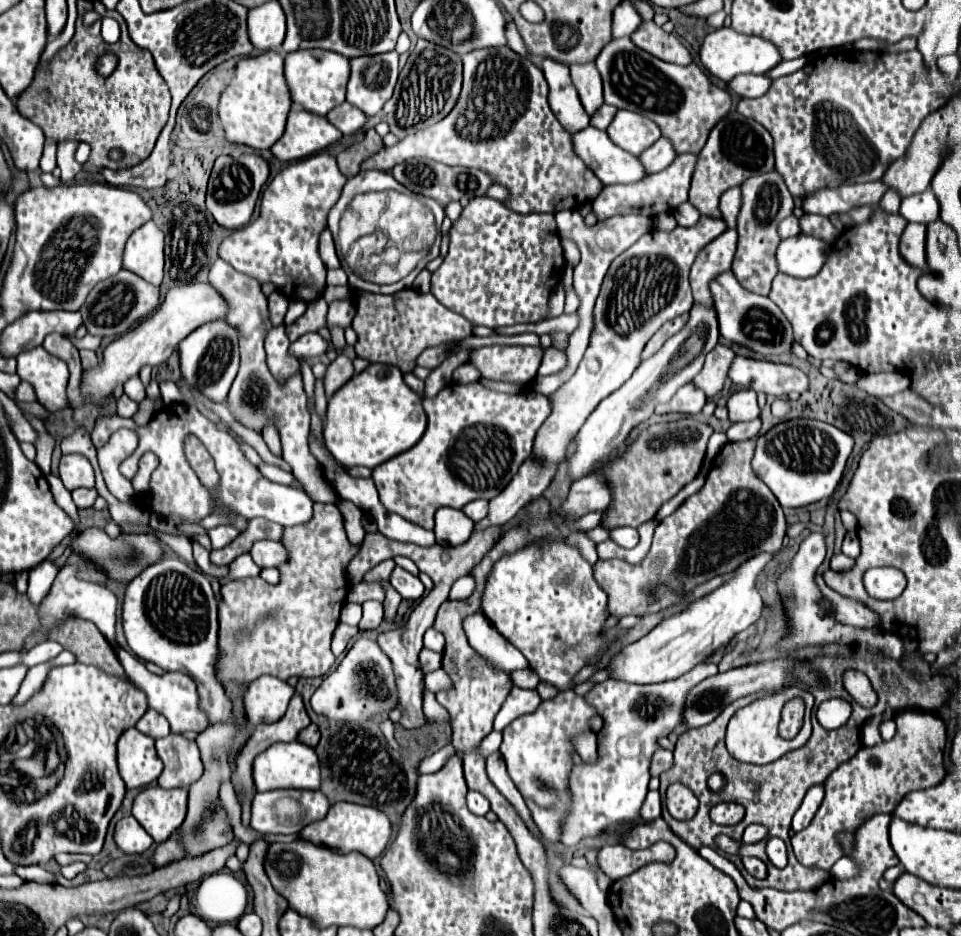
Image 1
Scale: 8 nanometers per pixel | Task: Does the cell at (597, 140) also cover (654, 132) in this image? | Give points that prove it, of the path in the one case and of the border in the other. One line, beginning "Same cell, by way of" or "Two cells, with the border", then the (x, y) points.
Two cells, with the border (606, 130), (608, 137), (610, 137), (610, 139), (618, 147), (621, 147), (622, 149), (624, 149), (624, 151), (627, 151), (629, 154), (638, 156)

